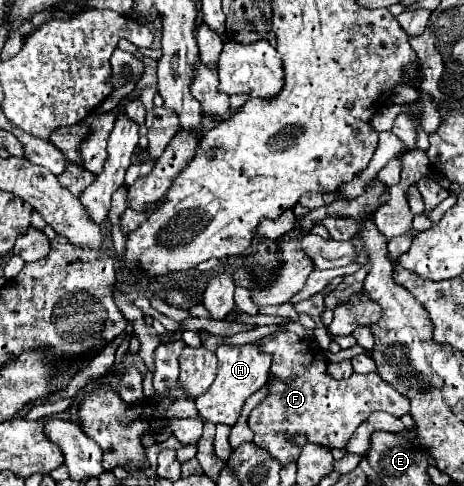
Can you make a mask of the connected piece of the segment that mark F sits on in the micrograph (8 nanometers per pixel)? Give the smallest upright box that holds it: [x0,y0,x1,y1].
[248,331,410,467]

